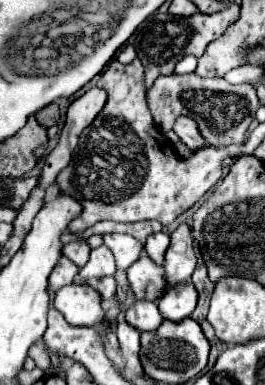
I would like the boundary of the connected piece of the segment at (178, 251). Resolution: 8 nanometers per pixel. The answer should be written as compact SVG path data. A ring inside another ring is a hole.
M181 223L171 233L171 245L165 253L165 279L167 285L177 285L189 281L195 269L195 251L193 251L193 235L187 223Z

